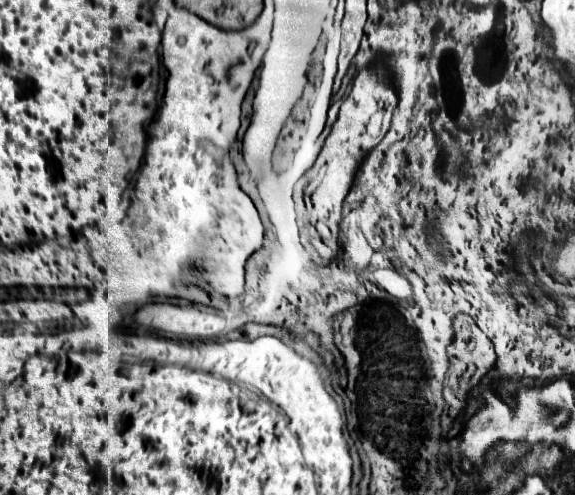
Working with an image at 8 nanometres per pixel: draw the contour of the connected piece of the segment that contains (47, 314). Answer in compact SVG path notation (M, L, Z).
M23 300L23 322L41 322L41 320L61 320L73 318L69 306L61 302L25 302Z

